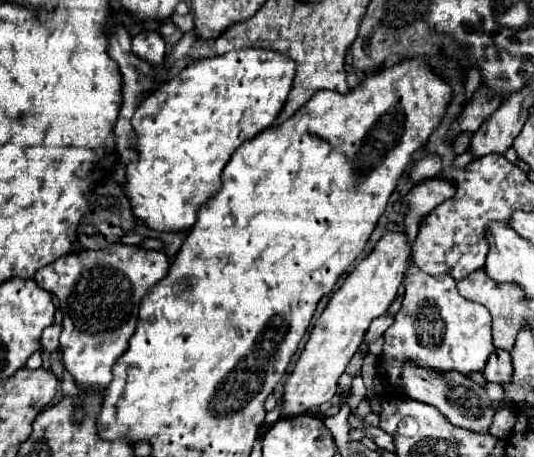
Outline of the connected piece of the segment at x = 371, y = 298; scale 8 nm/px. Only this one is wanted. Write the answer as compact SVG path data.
M388 231L376 243L374 251L346 277L342 287L332 295L326 309L316 319L296 369L284 385L284 417L306 413L310 407L322 405L334 397L338 389L338 377L344 373L352 355L358 351L366 329L376 317L384 315L390 303L396 299L408 268L410 247L404 231Z

